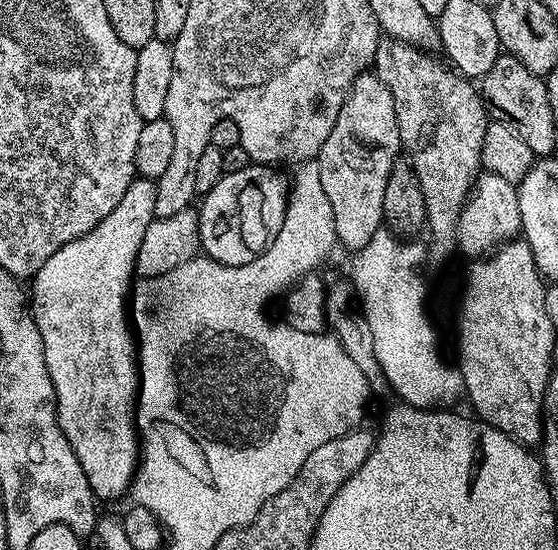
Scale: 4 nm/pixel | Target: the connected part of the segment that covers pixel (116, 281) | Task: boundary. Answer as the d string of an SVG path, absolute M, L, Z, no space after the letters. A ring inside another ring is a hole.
M138 177L132 180L129 190L125 192L124 198L113 208L108 217L103 218L89 232L73 242L66 243L55 254L51 254L41 266L40 270L35 272L31 278L33 286L29 288L29 307L34 318L38 333L41 334L43 353L45 354L46 370L49 372L50 381L53 382L55 394L55 412L58 426L65 434L66 441L73 448L81 468L89 478L90 488L93 490L98 501L113 500L121 495L125 496L131 486L131 481L135 477L135 469L138 467L139 439L138 431L135 427L135 401L138 399L139 376L138 363L136 362L136 347L133 341L133 334L129 327L129 320L125 318L125 296L130 293L131 285L135 274L135 260L139 256L141 242L144 241L145 231L155 219L156 210L156 186L154 181Z

